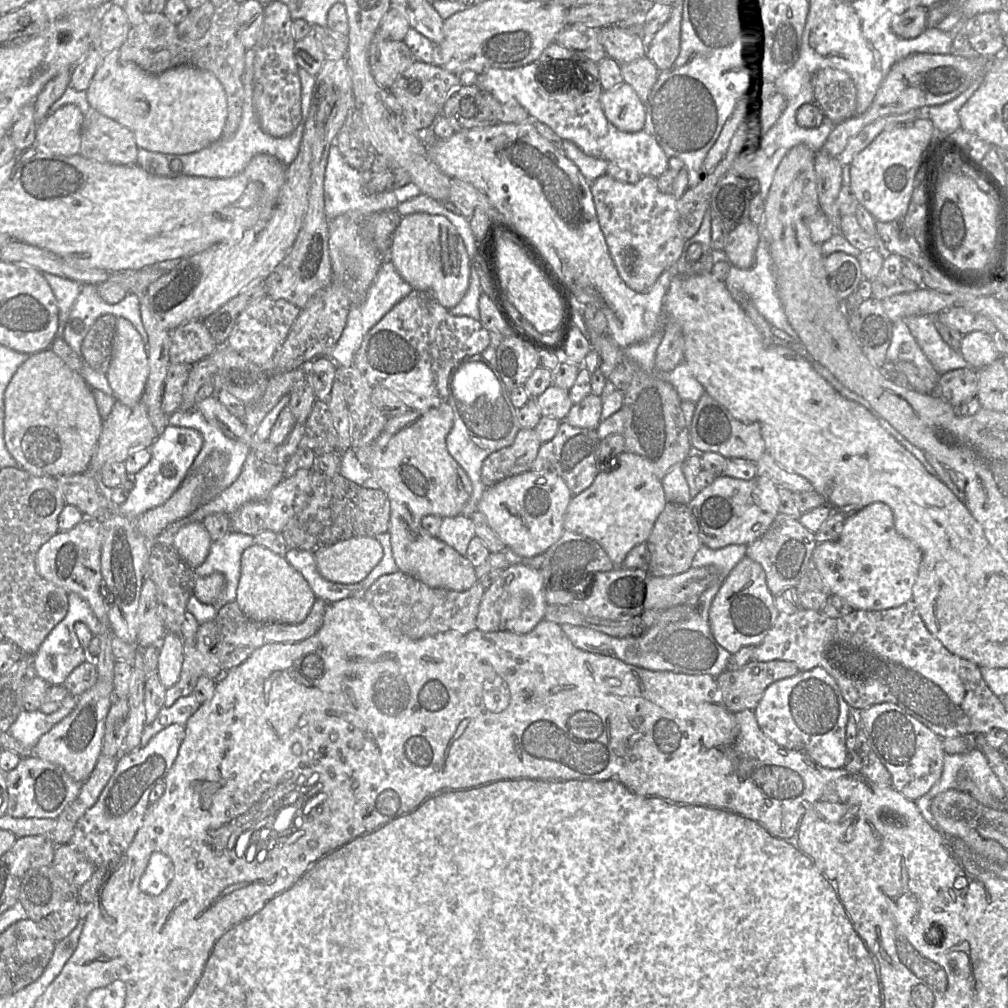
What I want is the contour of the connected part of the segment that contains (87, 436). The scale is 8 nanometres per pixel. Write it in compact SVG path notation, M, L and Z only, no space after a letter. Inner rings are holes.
M50 349L33 353L17 369L4 394L4 439L20 468L34 476L85 474L102 431L92 389Z

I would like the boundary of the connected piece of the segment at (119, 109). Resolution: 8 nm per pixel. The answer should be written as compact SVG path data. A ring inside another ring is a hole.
M120 48L103 54L86 95L91 108L129 129L137 146L149 151L197 152L220 138L226 122L226 93L211 72L182 64L160 74L149 74L123 60Z

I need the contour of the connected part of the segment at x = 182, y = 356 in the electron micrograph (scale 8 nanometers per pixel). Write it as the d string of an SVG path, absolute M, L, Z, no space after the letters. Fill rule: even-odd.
M202 320L190 321L170 330L169 361L192 366L218 347Z

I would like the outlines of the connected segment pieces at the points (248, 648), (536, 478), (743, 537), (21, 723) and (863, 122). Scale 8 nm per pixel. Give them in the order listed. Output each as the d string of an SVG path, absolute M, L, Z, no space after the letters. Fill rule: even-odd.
M321 599L315 602L305 618L299 624L264 623L249 619L240 609L236 602L224 605L217 611L215 623L219 631L218 658L223 671L238 666L244 662L255 650L271 643L293 644L313 636L322 626L328 603Z
M526 471L486 488L478 503L491 528L521 558L544 553L564 533L564 515L572 494L566 483L552 472Z
M726 475L717 476L688 503L699 537L707 547L720 549L731 544L748 545L762 536L779 514L778 487L765 477L742 480Z
M69 695L63 700L59 708L50 714L45 714L39 710L23 710L7 732L24 747L32 749L45 733L71 713L76 703L77 697Z
M914 53L911 54L899 61L897 61L892 68L890 69L889 73L887 74L887 76L885 77L885 79L883 80L883 82L881 83L879 89L877 90L875 97L871 103L871 105L869 106L869 108L862 114L859 115L855 115L847 120L844 120L841 123L835 124L834 128L832 130L832 132L829 134L827 140L825 141L822 149L825 150L828 154L830 154L833 157L837 157L839 154L841 154L845 147L847 146L850 138L854 137L855 135L857 135L865 126L867 126L868 124L884 117L884 116L888 116L888 115L894 115L894 114L904 114L907 113L911 110L914 109L921 109L921 108L929 108L931 106L935 106L935 105L941 105L944 104L946 102L949 102L951 100L953 100L954 98L958 97L960 94L962 94L965 90L967 90L969 88L969 86L975 81L975 79L979 78L982 75L982 81L984 78L984 75L989 67L989 64L991 63L991 61L993 60L993 58L996 57L984 57L981 55L978 55L977 57L973 57L973 58L967 58L961 55L956 55L956 54L925 54L925 53Z

